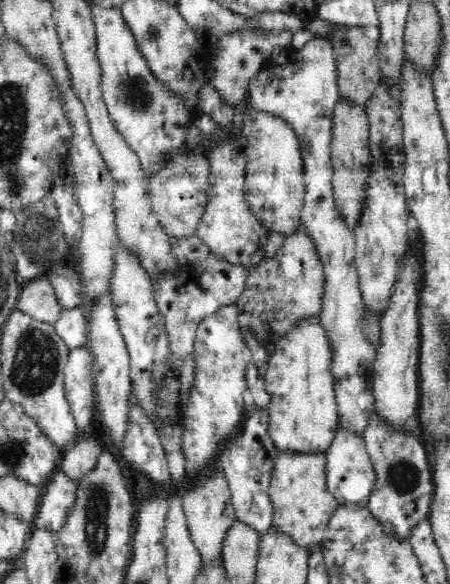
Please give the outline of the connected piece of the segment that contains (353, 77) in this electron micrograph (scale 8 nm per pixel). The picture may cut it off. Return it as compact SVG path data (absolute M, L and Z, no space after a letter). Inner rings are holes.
M332 25L332 32L329 32L327 38L332 45L337 60L338 95L364 109L368 99L373 95L380 82L379 54L377 54L378 40L369 38L363 31L364 26Z

